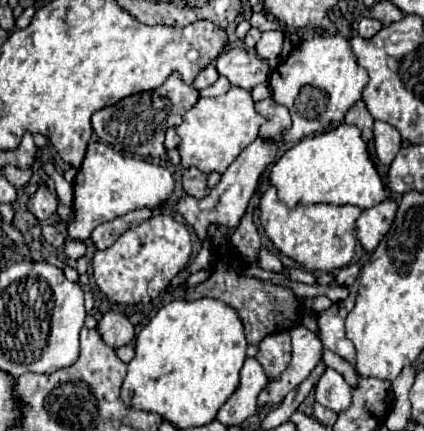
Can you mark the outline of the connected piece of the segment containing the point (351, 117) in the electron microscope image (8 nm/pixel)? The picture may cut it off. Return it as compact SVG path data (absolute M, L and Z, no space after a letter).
M362 100L356 102L356 106L352 106L352 108L346 112L344 122L346 122L346 124L352 124L352 126L356 126L356 128L360 128L364 142L372 140L372 124L374 124L374 118L368 114L366 104L364 104Z

